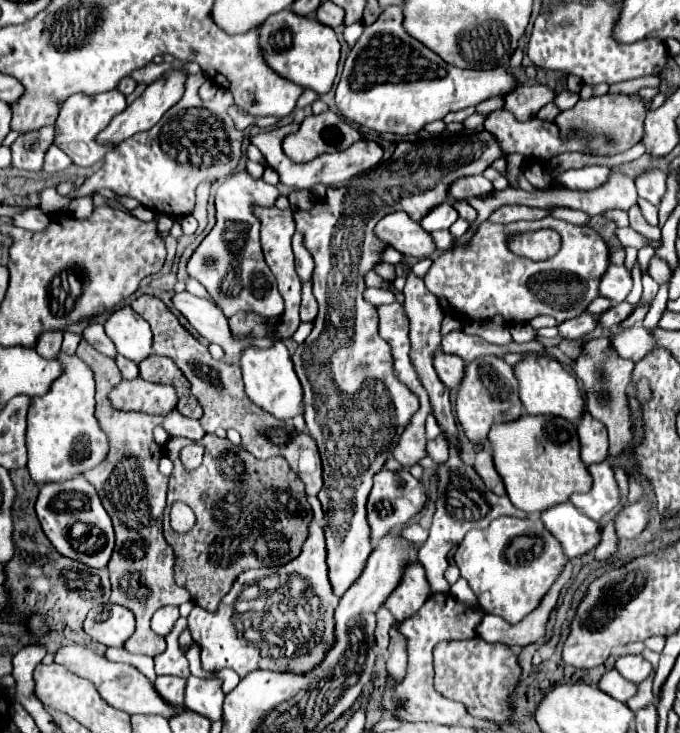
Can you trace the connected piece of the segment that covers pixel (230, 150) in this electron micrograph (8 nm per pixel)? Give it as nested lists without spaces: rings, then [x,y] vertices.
[[[202,73],[190,75],[186,81],[186,93],[180,99],[180,103],[168,109],[164,119],[158,125],[154,125],[148,133],[136,133],[136,137],[128,137],[128,141],[116,145],[116,149],[104,157],[104,165],[78,189],[84,189],[84,193],[92,193],[96,189],[110,189],[118,197],[138,199],[144,207],[152,209],[154,213],[164,213],[170,217],[192,215],[196,205],[196,187],[204,181],[218,181],[230,175],[238,167],[242,155],[242,131],[234,127],[234,121],[226,113],[226,109],[232,105],[232,93],[220,87],[212,101],[202,101],[198,97],[198,87],[204,83],[204,79],[206,77]]]

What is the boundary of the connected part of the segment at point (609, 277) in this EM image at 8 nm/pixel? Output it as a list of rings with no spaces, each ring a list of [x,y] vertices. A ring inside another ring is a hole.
[[[610,265],[608,273],[602,277],[600,295],[614,303],[622,303],[632,291],[632,275],[626,265]]]

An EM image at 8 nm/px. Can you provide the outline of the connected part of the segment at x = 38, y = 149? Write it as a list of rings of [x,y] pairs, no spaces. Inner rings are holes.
[[[48,125],[44,129],[36,129],[36,133],[20,135],[12,145],[12,167],[26,171],[40,171],[44,163],[44,155],[54,141],[56,127]]]

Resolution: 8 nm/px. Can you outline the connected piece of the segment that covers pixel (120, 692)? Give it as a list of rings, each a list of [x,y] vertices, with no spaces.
[[[64,645],[56,651],[56,657],[54,657],[56,663],[68,667],[72,673],[92,681],[96,685],[96,689],[100,691],[100,695],[104,697],[104,701],[108,701],[108,705],[128,713],[128,715],[160,715],[160,717],[174,717],[178,711],[184,711],[186,707],[178,709],[174,705],[170,705],[168,701],[164,701],[160,697],[160,693],[156,691],[154,683],[148,681],[148,677],[144,677],[134,665],[128,665],[128,663],[114,663],[114,661],[108,661],[106,657],[98,655],[98,653],[92,653],[92,649],[86,649],[86,647],[80,647],[80,645]]]

